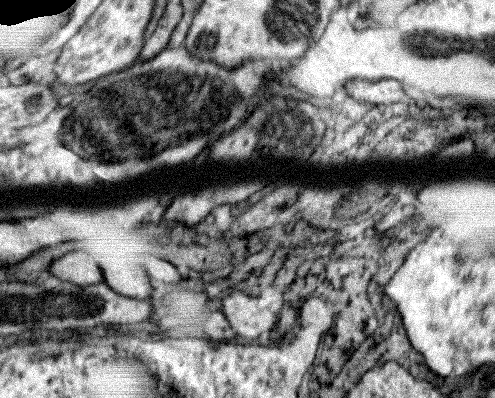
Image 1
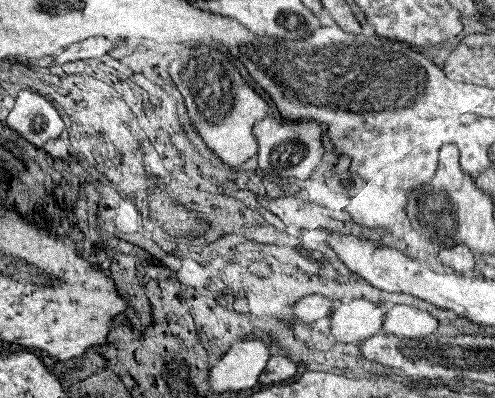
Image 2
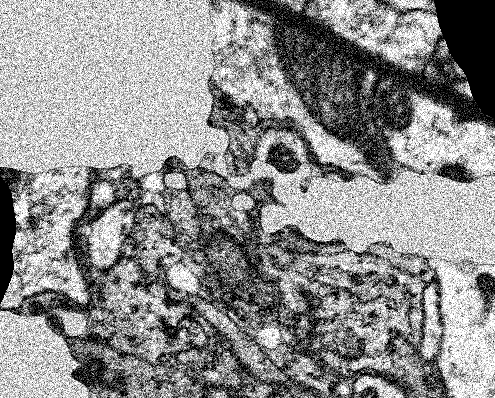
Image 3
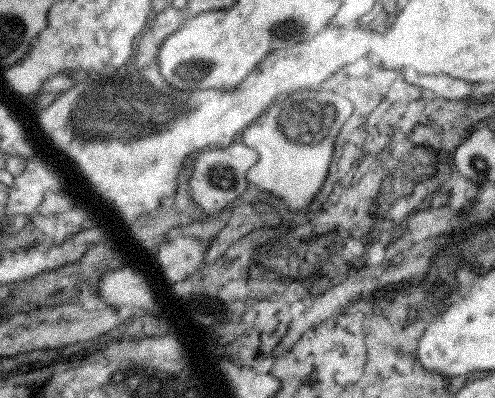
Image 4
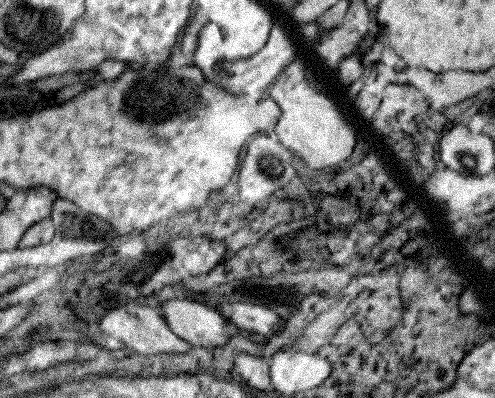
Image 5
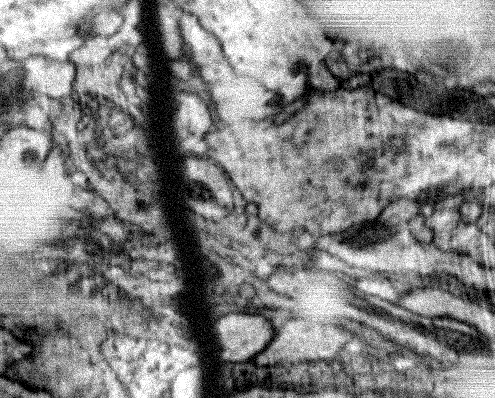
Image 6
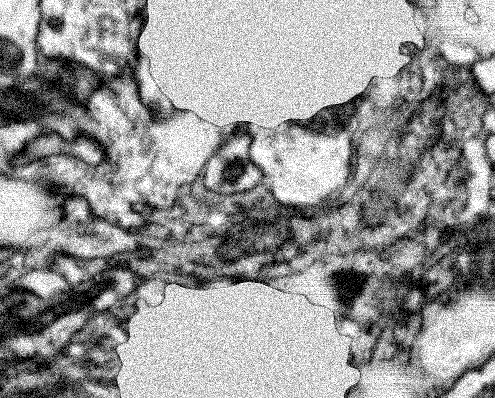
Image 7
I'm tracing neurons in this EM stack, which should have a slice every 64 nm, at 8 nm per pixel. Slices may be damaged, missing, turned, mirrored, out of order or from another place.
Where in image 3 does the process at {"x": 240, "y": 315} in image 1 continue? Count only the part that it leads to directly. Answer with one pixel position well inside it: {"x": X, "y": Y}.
{"x": 108, "y": 231}

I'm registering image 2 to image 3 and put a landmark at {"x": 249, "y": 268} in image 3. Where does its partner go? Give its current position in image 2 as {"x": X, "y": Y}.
{"x": 182, "y": 212}

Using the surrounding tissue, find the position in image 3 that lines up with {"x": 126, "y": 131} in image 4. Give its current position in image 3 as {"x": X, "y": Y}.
{"x": 297, "y": 61}

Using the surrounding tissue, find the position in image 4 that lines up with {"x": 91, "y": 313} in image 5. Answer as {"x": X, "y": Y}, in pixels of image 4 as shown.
{"x": 106, "y": 280}

